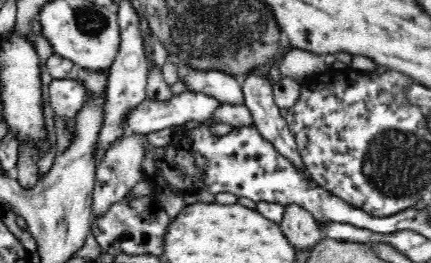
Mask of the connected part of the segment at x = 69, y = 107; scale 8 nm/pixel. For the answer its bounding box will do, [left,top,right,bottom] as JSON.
[49,78,89,136]

